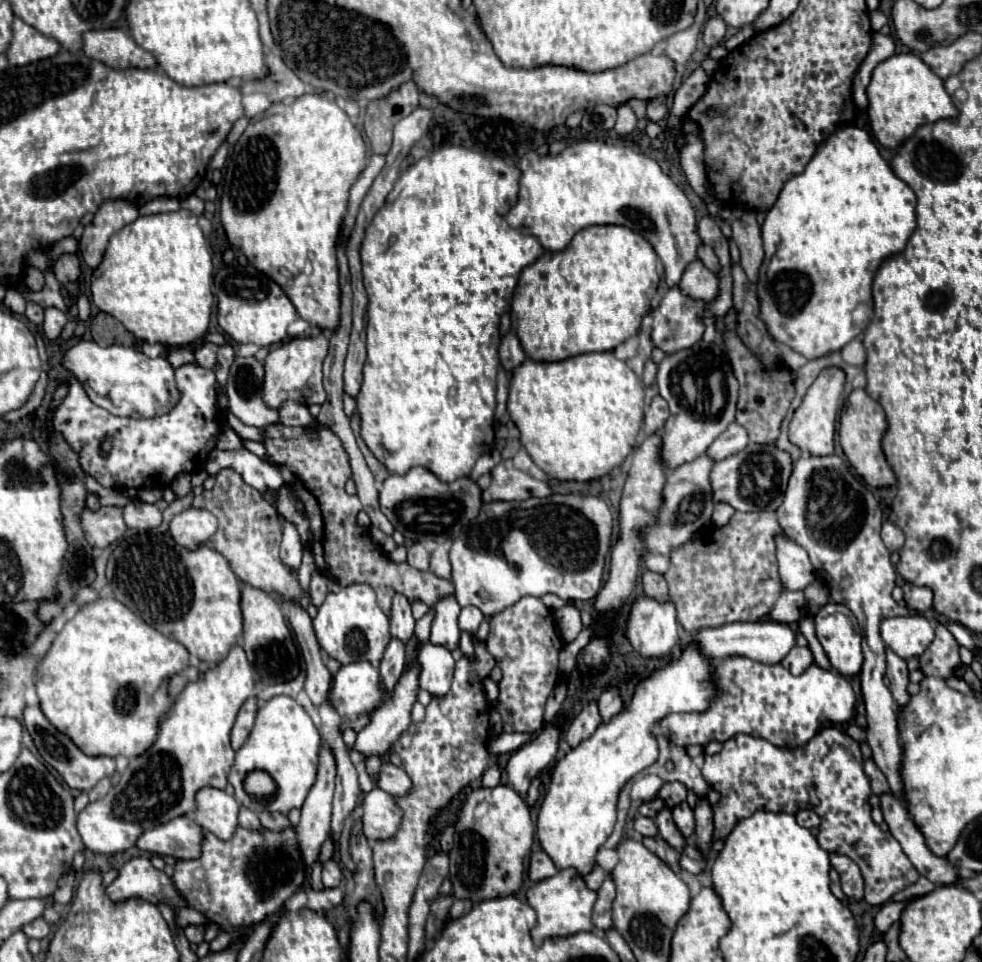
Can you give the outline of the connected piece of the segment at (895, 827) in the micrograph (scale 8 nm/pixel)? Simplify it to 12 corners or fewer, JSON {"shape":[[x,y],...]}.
{"shape":[[891,791],[883,817],[905,855],[935,885],[959,877],[947,859],[927,849],[905,803]]}

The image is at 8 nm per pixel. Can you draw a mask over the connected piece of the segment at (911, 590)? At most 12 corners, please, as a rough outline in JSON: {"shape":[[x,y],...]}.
{"shape":[[913,583],[903,585],[905,603],[911,611],[927,611],[933,593]]}

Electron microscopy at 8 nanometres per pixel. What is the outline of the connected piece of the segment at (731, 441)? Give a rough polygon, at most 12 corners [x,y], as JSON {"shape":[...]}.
{"shape":[[731,423],[707,449],[723,461],[747,447],[747,431]]}

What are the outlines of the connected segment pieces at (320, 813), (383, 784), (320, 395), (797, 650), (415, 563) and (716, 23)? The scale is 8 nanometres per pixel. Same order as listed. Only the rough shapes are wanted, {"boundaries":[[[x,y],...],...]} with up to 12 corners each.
{"boundaries":[[[319,749],[317,779],[301,807],[297,835],[307,871],[331,827],[337,763]],[[383,763],[375,785],[391,795],[405,795],[411,779],[393,763]],[[323,333],[265,359],[263,401],[323,403]],[[795,645],[781,661],[793,675],[801,675],[811,663],[809,647]],[[421,543],[407,551],[407,563],[429,571],[429,551]],[[721,17],[709,19],[703,29],[707,47],[717,47],[725,37]]]}

